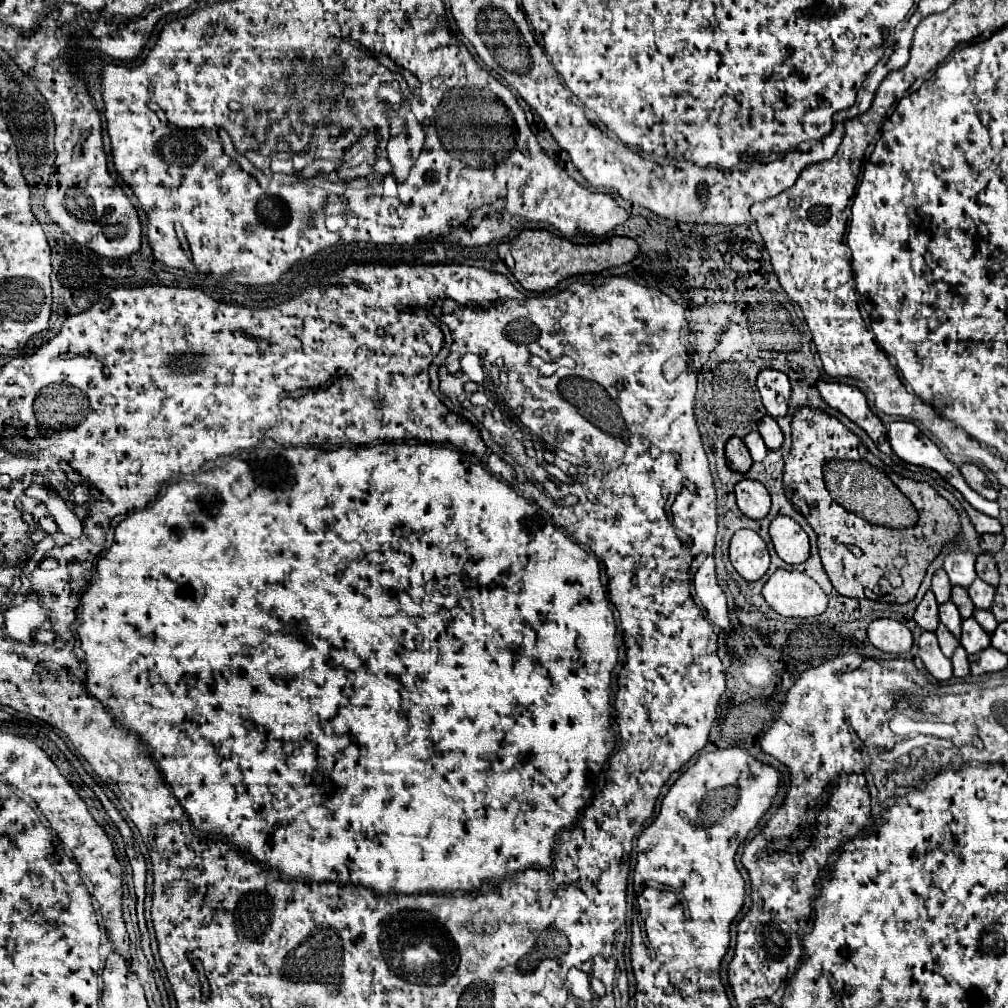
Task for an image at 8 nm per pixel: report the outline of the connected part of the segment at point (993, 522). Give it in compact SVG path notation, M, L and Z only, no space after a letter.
M960 497L960 501L962 501L964 509L968 511L968 515L970 515L972 523L974 523L974 527L976 527L976 531L978 531L980 535L982 535L982 533L1000 533L1000 531L1002 531L1002 525L1000 525L1000 521L998 521L998 519L988 517L988 515L984 515L984 513L976 511L976 509L974 509L974 507L970 507L962 497Z

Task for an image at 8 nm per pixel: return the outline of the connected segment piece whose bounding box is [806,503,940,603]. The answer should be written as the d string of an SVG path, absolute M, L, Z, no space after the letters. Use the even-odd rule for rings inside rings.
M822 503L816 509L810 511L806 521L818 535L818 545L820 545L820 557L824 571L828 573L834 589L844 595L844 597L854 597L854 599L890 599L894 603L908 603L916 597L918 587L920 587L920 577L924 577L928 565L938 557L938 547L930 551L930 541L924 545L920 543L922 535L922 523L918 523L910 529L892 529L892 527L882 527L882 525L872 525L864 521L862 517L844 511L842 507L842 519L828 519L834 513L838 513L838 505ZM904 557L906 565L902 569L894 567L894 559ZM898 573L902 577L900 587L892 587L888 577Z

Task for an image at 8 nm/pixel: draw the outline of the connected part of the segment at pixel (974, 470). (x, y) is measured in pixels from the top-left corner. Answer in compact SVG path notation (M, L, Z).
M964 463L964 465L960 465L960 473L964 475L966 483L968 483L976 493L980 493L980 495L986 497L986 499L996 499L996 491L994 491L992 483L988 481L986 473L984 473L978 465L974 465L974 463Z

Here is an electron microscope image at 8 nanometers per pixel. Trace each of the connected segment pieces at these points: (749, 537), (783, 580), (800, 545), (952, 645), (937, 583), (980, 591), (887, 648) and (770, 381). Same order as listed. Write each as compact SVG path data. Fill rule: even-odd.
M740 529L730 541L734 569L746 581L758 581L770 567L770 553L762 537L750 529Z
M778 569L762 589L768 605L784 617L822 615L828 605L828 595L800 571Z
M776 517L770 523L770 537L782 561L790 565L800 565L808 561L810 557L808 535L792 517Z
M940 623L938 629L936 629L936 637L938 637L938 645L940 645L942 653L944 653L946 657L952 657L952 653L954 653L954 649L956 649L958 641L952 637L952 633L950 633L942 623Z
M938 569L932 577L932 591L936 595L936 601L942 605L946 601L950 601L950 593L952 593L952 585L946 577L946 571L944 569Z
M976 579L974 585L970 585L968 593L970 593L970 599L976 609L990 609L992 607L994 587L990 587L988 583L982 583L980 579Z
M876 619L868 627L870 643L884 653L906 653L912 647L910 629L894 619Z
M764 369L758 373L756 387L760 391L762 403L772 417L788 415L788 403L792 397L792 385L782 371Z

